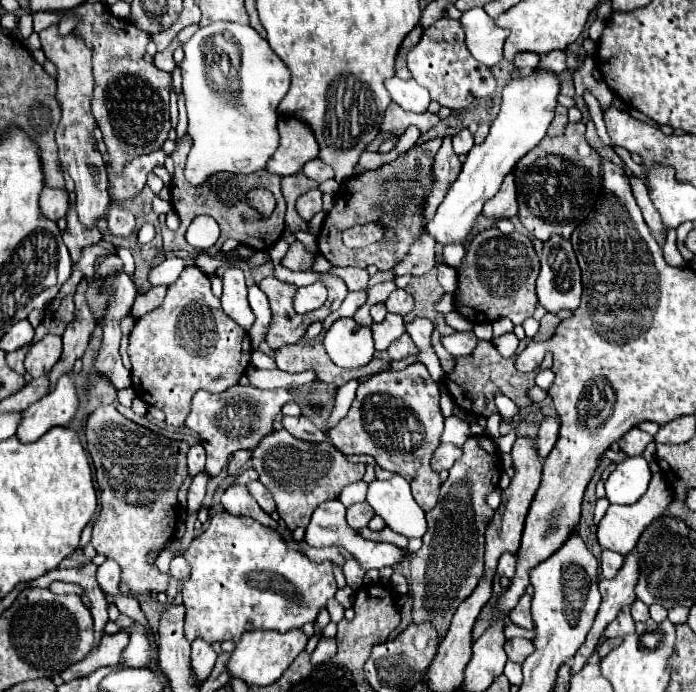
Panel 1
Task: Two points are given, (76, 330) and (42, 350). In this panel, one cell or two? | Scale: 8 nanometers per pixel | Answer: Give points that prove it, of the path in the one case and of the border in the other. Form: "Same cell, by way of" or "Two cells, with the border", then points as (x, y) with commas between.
Two cells, with the border (49, 372), (51, 372), (51, 369), (55, 366), (55, 363), (58, 363), (63, 353), (62, 336)

